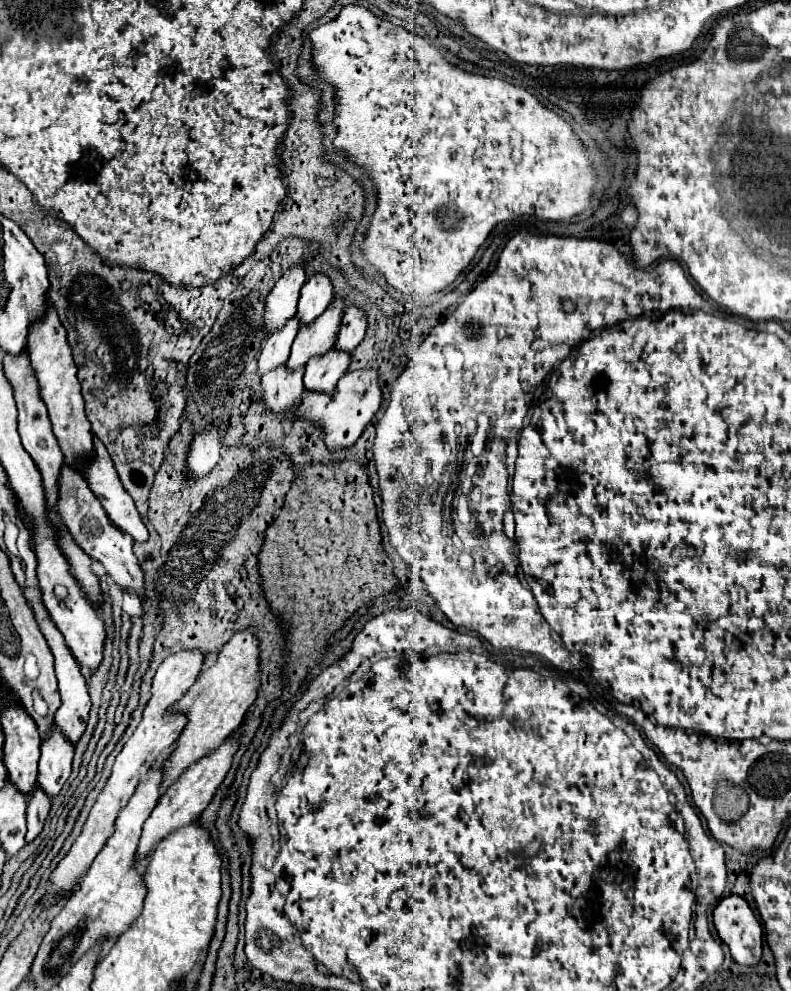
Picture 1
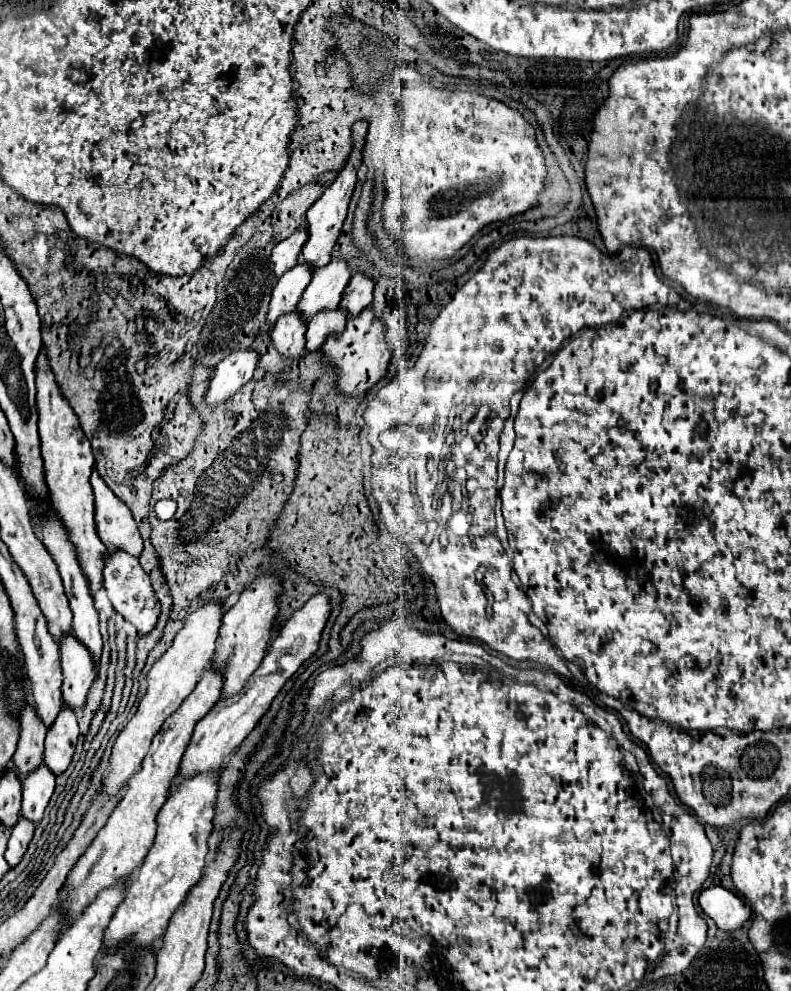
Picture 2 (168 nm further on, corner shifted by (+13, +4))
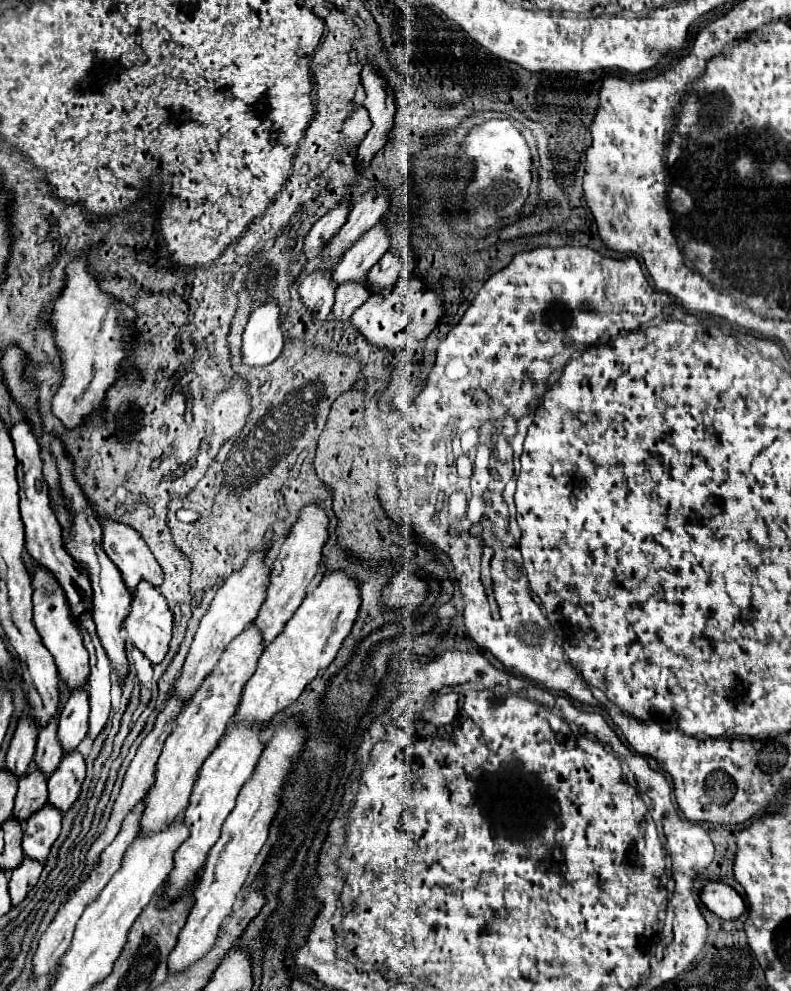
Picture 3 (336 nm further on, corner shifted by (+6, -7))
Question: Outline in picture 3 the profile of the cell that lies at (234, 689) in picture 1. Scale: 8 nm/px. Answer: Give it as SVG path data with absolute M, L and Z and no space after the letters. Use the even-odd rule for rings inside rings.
M315 505L303 507L297 525L293 527L289 537L281 545L279 555L277 555L273 567L271 567L267 597L265 597L261 609L259 609L259 615L253 621L253 625L259 627L259 631L261 631L263 647L269 647L275 641L275 637L281 633L281 629L285 629L289 617L293 617L293 613L301 605L311 579L319 571L321 547L323 547L325 539L327 539L327 515Z

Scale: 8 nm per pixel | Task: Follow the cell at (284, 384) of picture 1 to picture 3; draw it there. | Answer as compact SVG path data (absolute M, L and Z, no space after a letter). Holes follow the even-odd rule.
M313 273L305 277L299 285L299 299L307 313L313 313L315 323L323 323L333 307L335 301L335 285L329 273Z

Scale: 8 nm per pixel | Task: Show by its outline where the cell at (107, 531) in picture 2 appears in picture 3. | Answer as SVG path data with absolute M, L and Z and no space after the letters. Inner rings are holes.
M103 517L101 525L103 549L119 567L129 591L133 593L141 579L147 579L149 583L159 587L163 583L163 571L141 535L131 525L109 521L109 517Z

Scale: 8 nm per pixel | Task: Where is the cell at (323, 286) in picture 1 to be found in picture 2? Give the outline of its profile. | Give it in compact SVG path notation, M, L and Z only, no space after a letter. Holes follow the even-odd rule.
M358 120L352 124L352 152L344 164L344 168L338 172L336 180L324 190L324 194L314 202L314 206L308 210L308 242L302 248L302 256L308 264L312 264L312 268L322 268L326 266L326 262L330 262L330 252L336 244L336 238L340 234L340 228L344 224L346 218L346 210L348 210L348 202L356 184L356 172L362 164L362 148L364 148L364 140L366 140L366 132L368 132L368 120Z

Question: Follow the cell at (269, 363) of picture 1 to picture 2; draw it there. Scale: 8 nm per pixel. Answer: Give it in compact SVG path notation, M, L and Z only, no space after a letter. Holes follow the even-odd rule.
M300 260L294 268L286 270L280 276L278 284L274 286L270 310L268 310L268 316L266 316L270 326L274 326L274 322L278 320L278 314L292 310L300 302L302 292L310 284L310 280L312 280L312 266L306 264L304 260Z

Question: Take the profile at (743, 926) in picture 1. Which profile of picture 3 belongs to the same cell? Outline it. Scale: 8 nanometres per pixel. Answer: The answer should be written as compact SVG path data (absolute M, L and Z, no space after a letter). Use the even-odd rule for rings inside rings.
M707 883L701 891L703 905L713 911L721 921L735 921L745 913L745 901L741 895L725 883Z

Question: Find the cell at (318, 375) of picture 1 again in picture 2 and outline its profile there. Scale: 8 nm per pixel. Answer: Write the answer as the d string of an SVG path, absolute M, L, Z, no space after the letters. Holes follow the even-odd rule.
M334 308L334 310L320 310L318 314L312 316L308 322L308 332L306 332L306 348L310 352L320 350L320 346L326 342L328 334L340 334L346 324L346 310Z

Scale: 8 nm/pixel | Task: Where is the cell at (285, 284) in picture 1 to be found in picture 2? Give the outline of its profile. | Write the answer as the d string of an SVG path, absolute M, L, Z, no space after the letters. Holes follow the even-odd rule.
M300 226L290 238L274 246L272 262L274 262L276 276L282 276L286 270L290 270L290 266L298 264L298 254L302 252L302 246L306 244L306 240L308 240L308 230L306 226Z

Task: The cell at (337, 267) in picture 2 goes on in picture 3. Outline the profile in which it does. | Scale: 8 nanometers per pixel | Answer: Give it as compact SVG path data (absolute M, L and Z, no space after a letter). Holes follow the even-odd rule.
M381 223L363 233L333 269L333 281L337 283L337 287L343 283L365 279L369 269L387 253L389 245L391 243L387 229Z

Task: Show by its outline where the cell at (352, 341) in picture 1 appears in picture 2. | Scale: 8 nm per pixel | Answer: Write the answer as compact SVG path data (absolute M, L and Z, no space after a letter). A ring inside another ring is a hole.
M356 272L350 278L350 282L348 282L348 286L346 286L344 294L342 294L340 306L344 310L348 310L348 316L354 316L362 308L370 306L372 292L374 292L374 280L370 276L364 276L362 272Z

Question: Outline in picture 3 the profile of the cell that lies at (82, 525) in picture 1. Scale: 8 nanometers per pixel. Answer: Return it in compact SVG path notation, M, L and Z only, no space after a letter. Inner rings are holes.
M139 581L137 589L131 597L131 609L129 609L129 615L125 617L123 629L127 631L133 645L137 649L141 649L153 665L161 663L163 657L167 655L169 641L171 641L171 625L173 625L173 615L169 613L167 601L161 595L161 591L155 585L149 585L149 581Z

